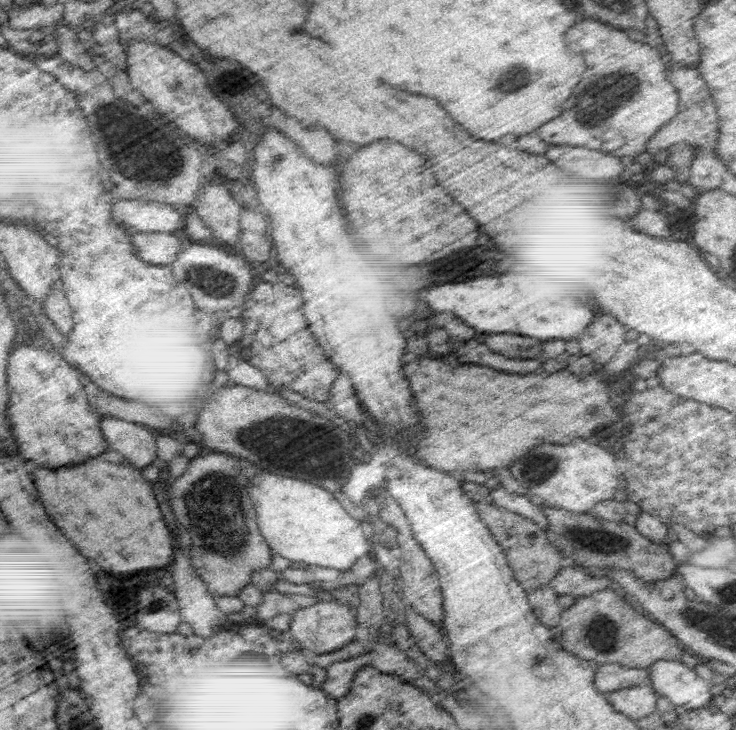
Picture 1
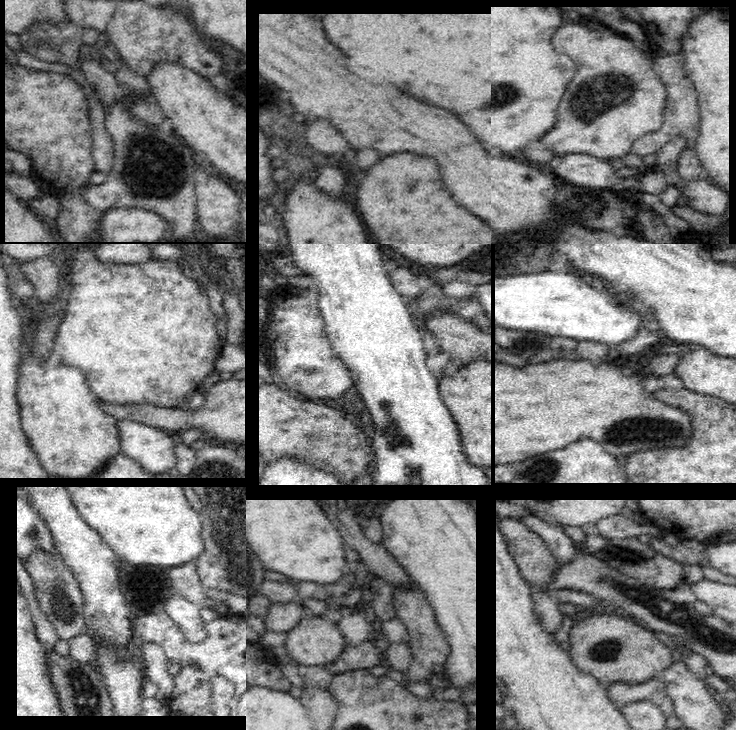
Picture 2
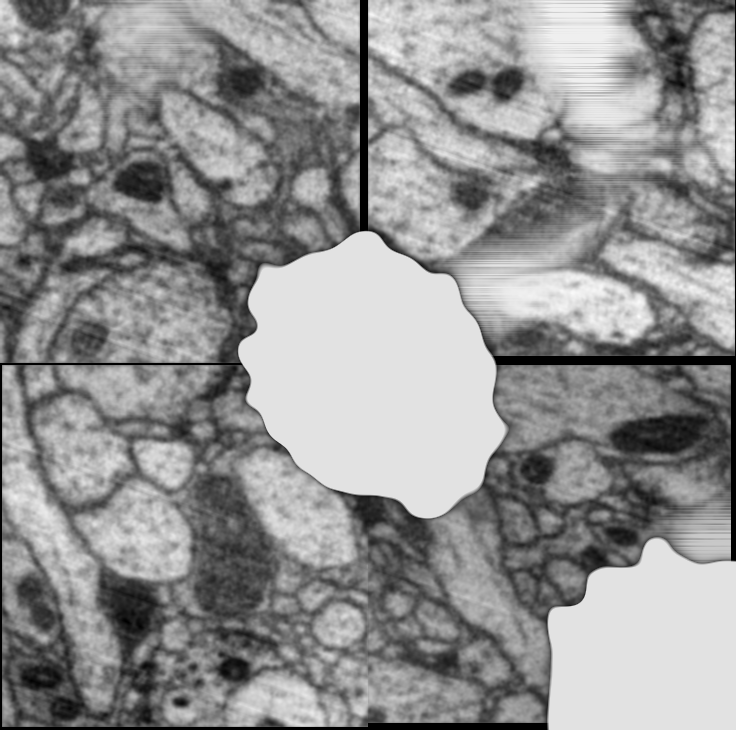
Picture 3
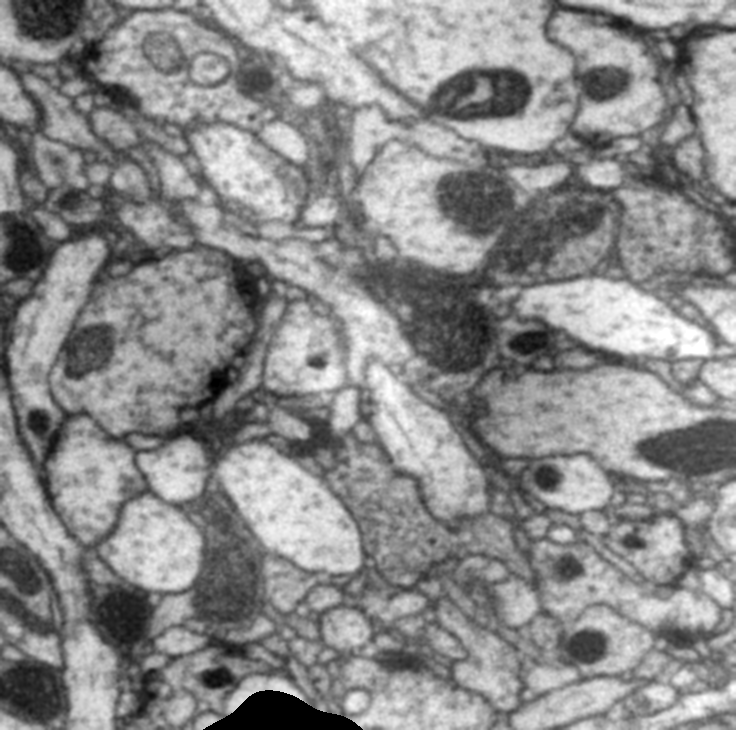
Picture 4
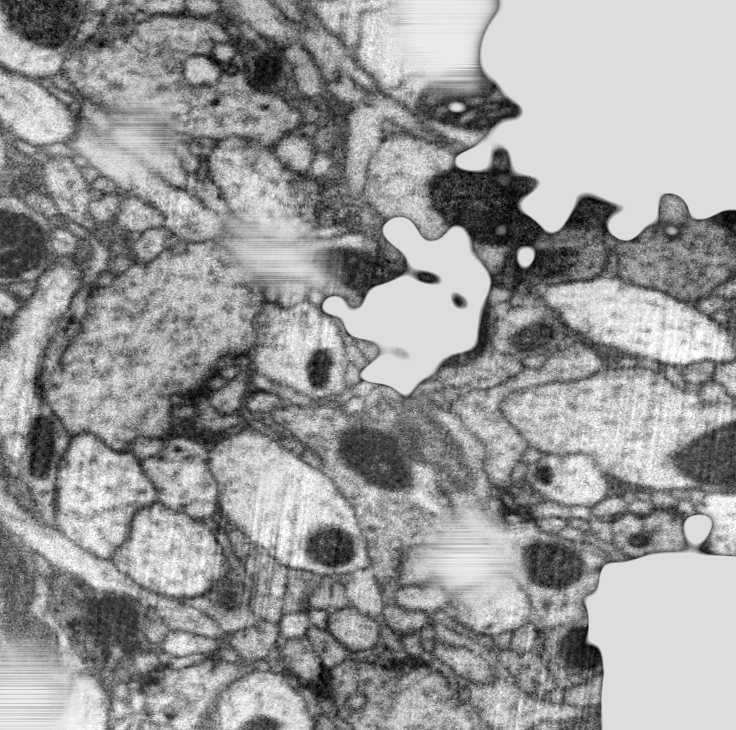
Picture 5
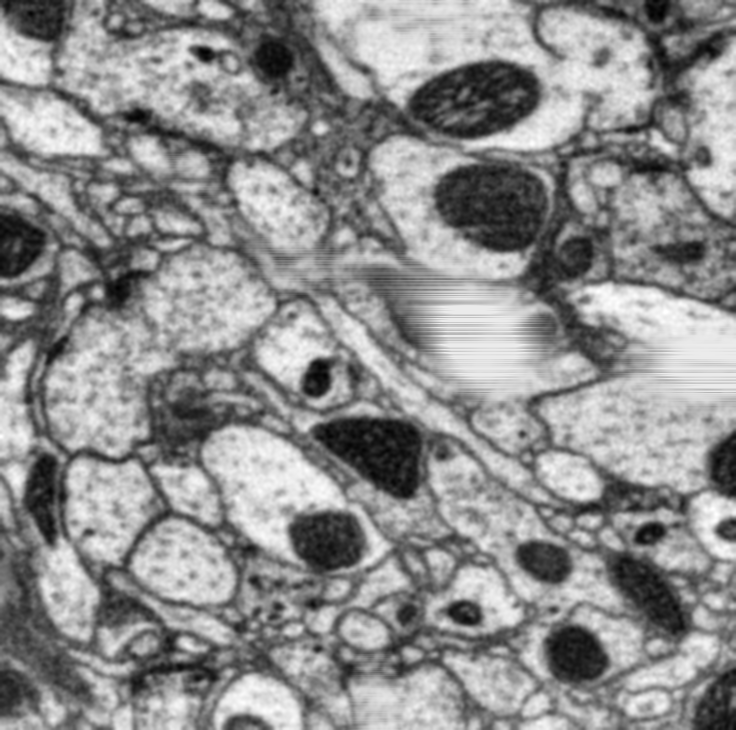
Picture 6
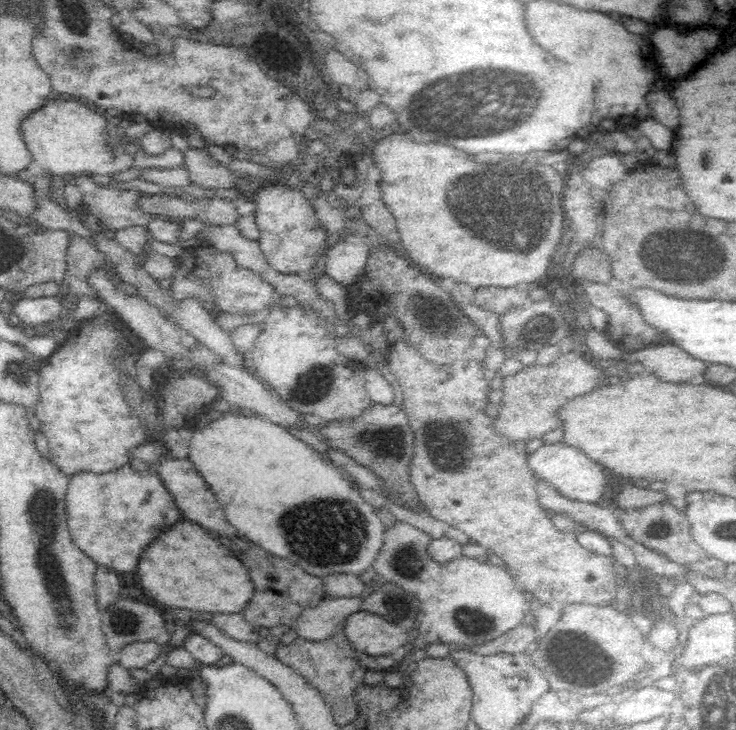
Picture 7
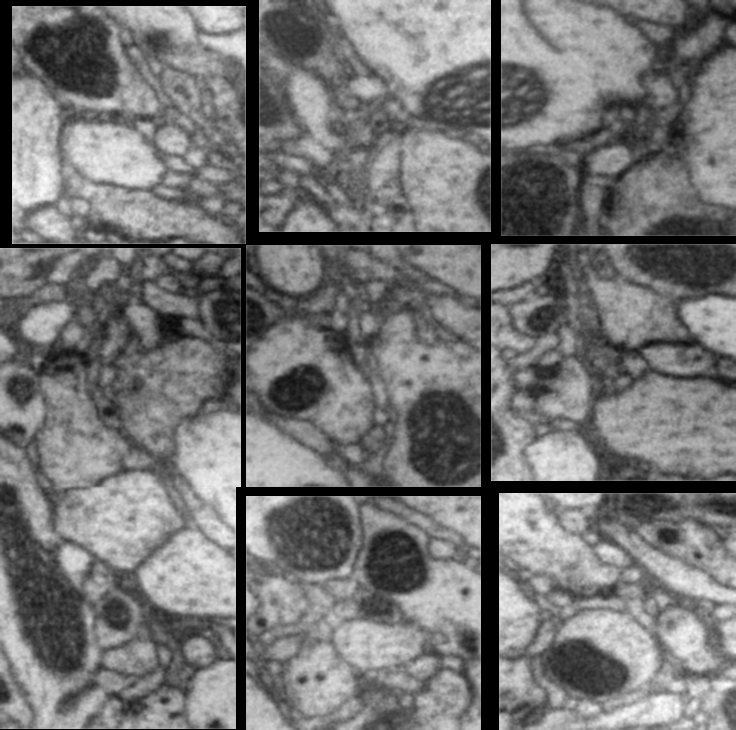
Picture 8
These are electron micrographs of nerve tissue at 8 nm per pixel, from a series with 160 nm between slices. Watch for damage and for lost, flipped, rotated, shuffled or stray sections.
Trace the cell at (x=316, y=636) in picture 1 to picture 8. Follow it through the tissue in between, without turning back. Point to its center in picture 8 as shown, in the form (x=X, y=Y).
(x=365, y=643)

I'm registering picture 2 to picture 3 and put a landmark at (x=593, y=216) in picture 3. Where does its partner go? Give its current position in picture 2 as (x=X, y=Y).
(x=588, y=231)

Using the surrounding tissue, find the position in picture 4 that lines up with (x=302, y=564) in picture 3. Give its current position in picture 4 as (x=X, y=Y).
(x=300, y=567)

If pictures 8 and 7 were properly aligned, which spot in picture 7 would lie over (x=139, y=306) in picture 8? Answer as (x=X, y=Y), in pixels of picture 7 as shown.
(x=144, y=302)

